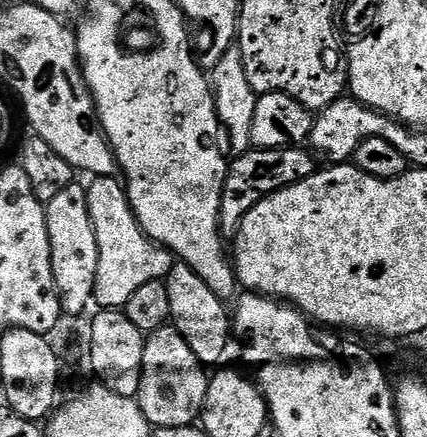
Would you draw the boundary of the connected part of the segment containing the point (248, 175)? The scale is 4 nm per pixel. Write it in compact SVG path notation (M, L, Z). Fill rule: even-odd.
M295 146L293 148L254 148L242 155L235 155L229 161L226 170L226 181L222 191L220 202L219 228L223 237L230 238L238 231L238 223L266 196L286 188L290 184L300 182L308 178L316 171L315 157L305 147Z

